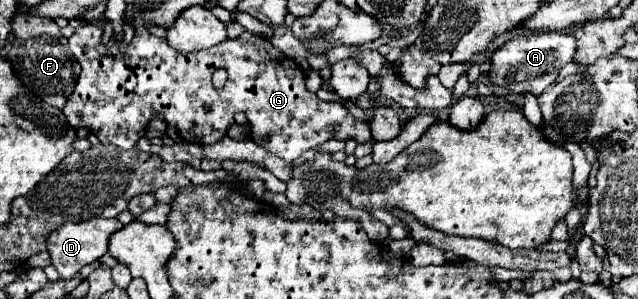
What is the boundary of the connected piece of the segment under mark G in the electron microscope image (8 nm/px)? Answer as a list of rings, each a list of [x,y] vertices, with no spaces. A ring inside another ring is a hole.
[[[83,24],[69,38],[71,52],[81,64],[81,76],[77,80],[73,94],[69,96],[69,100],[63,108],[63,114],[67,116],[69,126],[73,126],[73,128],[83,126],[83,128],[93,130],[93,134],[97,134],[97,138],[103,144],[131,148],[143,136],[147,122],[157,112],[163,114],[163,118],[179,130],[179,134],[185,142],[195,142],[195,144],[217,142],[219,138],[223,138],[227,134],[227,128],[233,124],[233,116],[237,112],[245,112],[247,120],[251,124],[251,138],[255,140],[255,144],[259,144],[265,150],[269,150],[271,154],[283,158],[287,164],[297,160],[303,152],[317,148],[319,144],[323,144],[331,138],[339,138],[339,140],[355,138],[357,142],[365,142],[371,138],[367,122],[355,120],[345,110],[345,106],[339,102],[319,100],[317,94],[313,94],[305,88],[303,72],[297,66],[289,68],[287,60],[283,60],[283,58],[269,58],[267,48],[273,48],[273,44],[267,38],[257,36],[249,30],[243,30],[243,34],[237,38],[225,38],[225,42],[219,42],[217,46],[209,48],[207,52],[181,54],[181,52],[173,50],[165,38],[153,36],[145,26],[135,26],[135,36],[127,44],[125,52],[115,54],[115,56],[99,54],[99,46],[103,42],[103,32],[105,32],[105,28],[99,24]],[[217,68],[223,68],[229,74],[223,90],[215,90],[211,84],[211,74]]]

